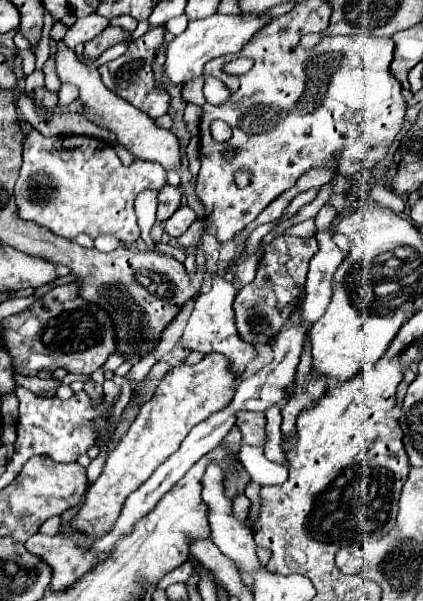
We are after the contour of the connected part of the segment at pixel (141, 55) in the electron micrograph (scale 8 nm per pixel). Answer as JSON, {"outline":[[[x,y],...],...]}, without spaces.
{"outline":[[[164,27],[150,29],[150,31],[144,33],[140,39],[136,39],[134,43],[130,43],[128,51],[126,51],[122,57],[118,57],[118,59],[114,59],[114,61],[108,63],[110,77],[112,77],[112,81],[118,85],[118,87],[114,87],[112,91],[114,91],[118,97],[122,97],[124,101],[128,101],[128,103],[132,103],[134,107],[138,107],[140,111],[144,111],[144,113],[146,113],[148,117],[152,117],[152,119],[164,115],[164,113],[168,111],[168,107],[170,107],[170,97],[168,97],[168,93],[166,93],[164,89],[156,87],[156,79],[154,79],[154,73],[152,73],[154,53],[156,53],[156,49],[162,45],[164,33],[166,33]]]}

